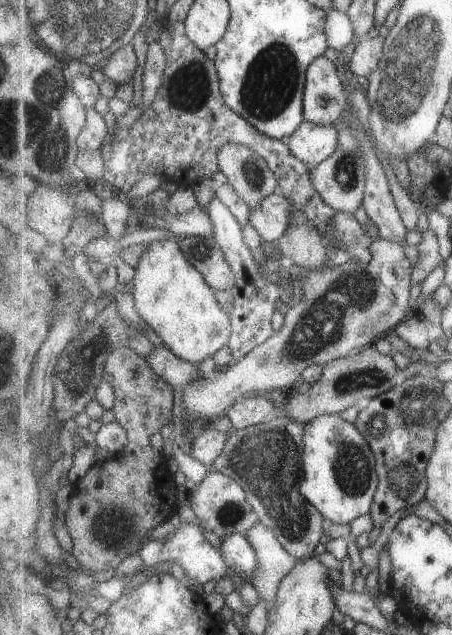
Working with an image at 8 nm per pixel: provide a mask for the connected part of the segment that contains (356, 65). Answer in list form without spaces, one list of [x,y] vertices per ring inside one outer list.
[[[378,36],[358,44],[357,51],[351,60],[350,70],[356,77],[370,79],[370,77],[380,68],[386,38]]]

